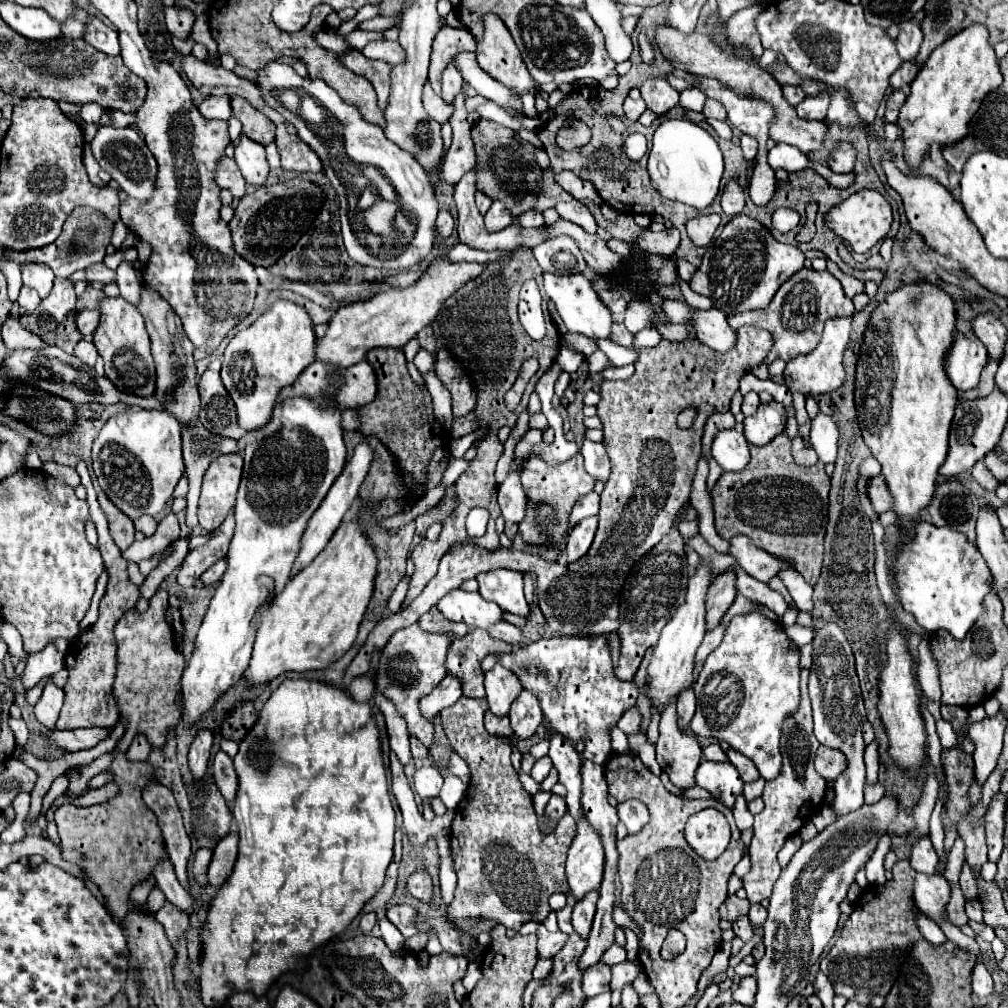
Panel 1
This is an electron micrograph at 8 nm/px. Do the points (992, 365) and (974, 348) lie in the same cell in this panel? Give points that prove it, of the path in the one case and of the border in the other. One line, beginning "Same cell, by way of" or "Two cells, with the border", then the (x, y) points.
Two cells, with the border (962, 393), (971, 391), (979, 385), (982, 369), (986, 366), (986, 363), (989, 361), (989, 359)

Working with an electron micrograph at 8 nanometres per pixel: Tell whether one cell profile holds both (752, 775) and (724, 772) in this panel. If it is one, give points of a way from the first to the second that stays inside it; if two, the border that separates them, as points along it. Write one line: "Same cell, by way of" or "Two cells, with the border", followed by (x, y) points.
Two cells, with the border (728, 760), (730, 760), (730, 763), (734, 765), (734, 767), (738, 770), (739, 776), (745, 782)

